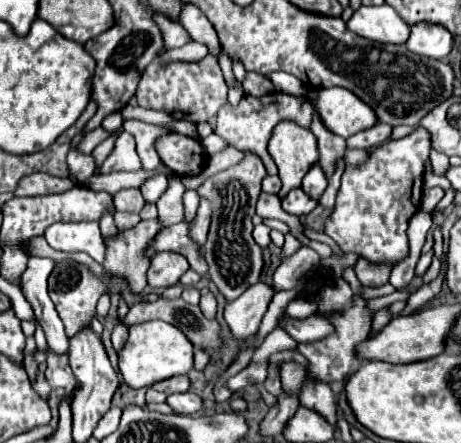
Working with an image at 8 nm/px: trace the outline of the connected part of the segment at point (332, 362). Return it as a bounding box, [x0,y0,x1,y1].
[297,296,371,382]

